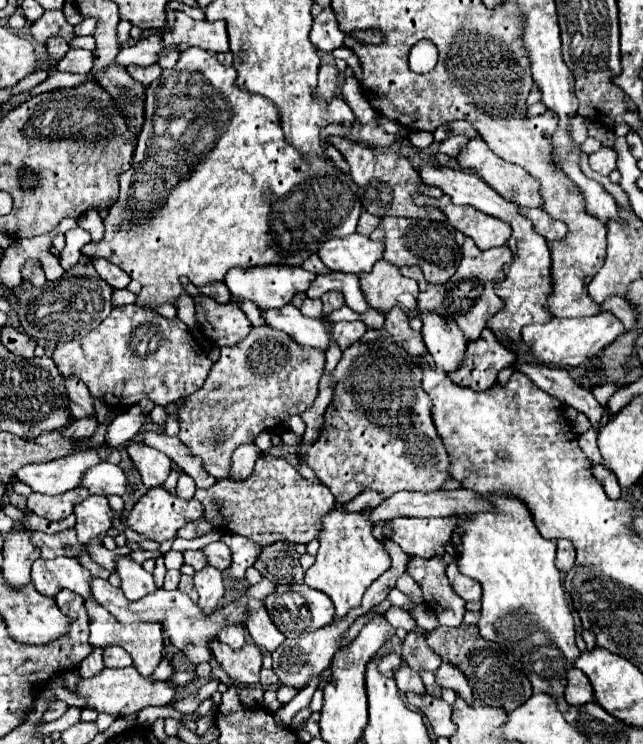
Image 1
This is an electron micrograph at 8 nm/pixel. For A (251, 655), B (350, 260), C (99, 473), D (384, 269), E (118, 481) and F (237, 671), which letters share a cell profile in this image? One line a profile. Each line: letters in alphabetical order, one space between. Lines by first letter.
A F
B
C E
D

